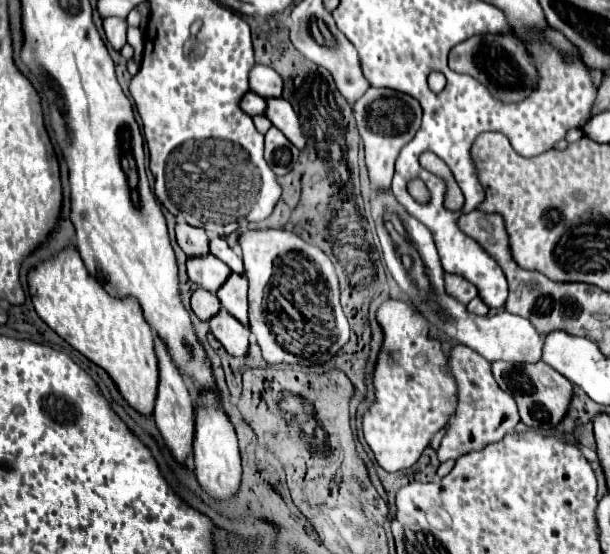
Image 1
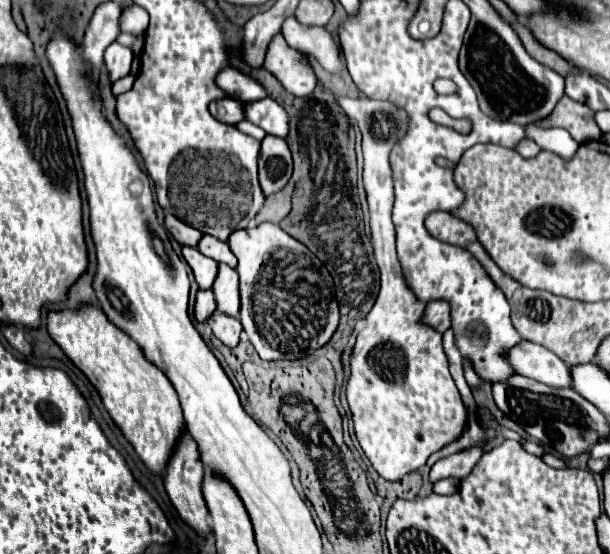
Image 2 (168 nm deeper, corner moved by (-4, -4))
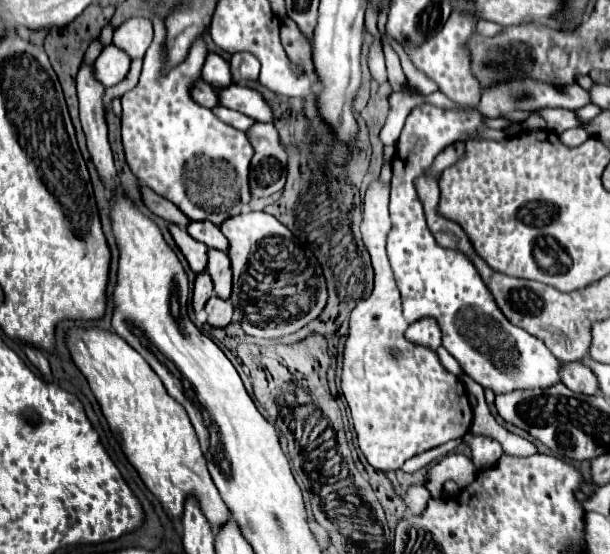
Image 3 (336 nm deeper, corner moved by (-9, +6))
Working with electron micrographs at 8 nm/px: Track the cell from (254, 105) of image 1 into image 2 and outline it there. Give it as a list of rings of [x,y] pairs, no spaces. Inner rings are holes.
[[[221,98],[221,100],[213,100],[209,104],[209,112],[213,114],[213,118],[225,122],[225,124],[237,124],[243,120],[243,104],[231,98]]]

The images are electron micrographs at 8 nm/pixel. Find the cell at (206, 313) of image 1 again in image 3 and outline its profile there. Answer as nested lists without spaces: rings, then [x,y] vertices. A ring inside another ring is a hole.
[[[208,272],[198,274],[196,276],[196,282],[194,282],[194,296],[192,296],[194,312],[200,312],[212,296],[214,296],[214,286],[212,286],[210,274]]]

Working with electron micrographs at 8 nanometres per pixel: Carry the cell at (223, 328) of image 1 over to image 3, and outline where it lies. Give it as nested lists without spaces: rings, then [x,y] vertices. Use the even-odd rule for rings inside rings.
[[[212,296],[206,304],[206,312],[208,312],[208,324],[210,326],[218,326],[218,328],[224,328],[232,322],[232,314],[234,314],[234,308],[228,300],[222,300],[218,296]]]

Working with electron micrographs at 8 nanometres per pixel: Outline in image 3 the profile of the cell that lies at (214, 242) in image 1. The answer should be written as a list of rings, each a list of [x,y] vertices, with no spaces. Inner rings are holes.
[[[192,222],[188,226],[188,234],[192,238],[196,238],[198,242],[204,242],[208,248],[218,248],[222,252],[228,252],[228,248],[230,248],[228,238],[212,222]]]

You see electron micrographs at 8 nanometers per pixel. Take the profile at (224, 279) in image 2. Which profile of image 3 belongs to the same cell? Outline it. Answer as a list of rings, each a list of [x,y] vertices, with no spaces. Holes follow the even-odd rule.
[[[208,250],[208,268],[206,272],[212,276],[214,282],[214,292],[228,300],[232,294],[232,266],[230,266],[230,258],[226,252],[220,250]]]

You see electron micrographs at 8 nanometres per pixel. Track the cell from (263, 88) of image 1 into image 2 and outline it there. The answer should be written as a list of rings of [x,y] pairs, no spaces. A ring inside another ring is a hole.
[[[231,66],[221,68],[221,72],[217,74],[217,86],[229,98],[235,98],[241,102],[253,102],[253,100],[261,100],[267,96],[265,88],[259,82],[255,82],[251,76],[243,74]]]

